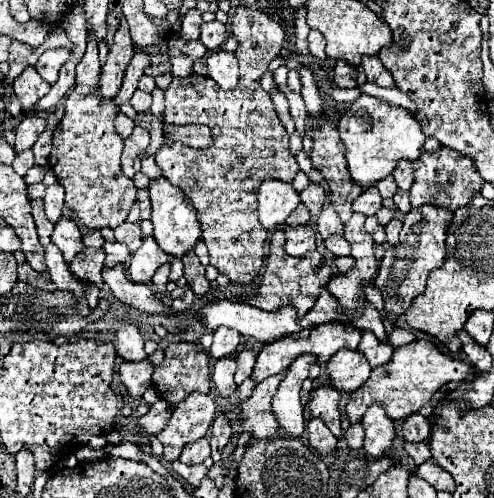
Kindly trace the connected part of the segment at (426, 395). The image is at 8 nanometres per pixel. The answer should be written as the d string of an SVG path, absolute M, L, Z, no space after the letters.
M417 339L409 345L403 345L399 349L395 349L393 359L371 371L371 377L365 381L363 387L359 387L353 395L349 405L345 407L349 421L357 423L361 421L361 417L365 415L365 411L373 405L373 403L381 403L387 411L387 415L391 419L405 419L411 413L417 413L425 403L431 401L431 397L445 385L451 381L465 381L473 375L473 367L467 361L461 359L453 359L445 353L441 353L441 349L427 341L427 339Z

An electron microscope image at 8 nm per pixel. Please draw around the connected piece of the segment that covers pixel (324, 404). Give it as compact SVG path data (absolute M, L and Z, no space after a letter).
M329 385L329 387L313 389L309 393L309 401L307 401L307 409L311 411L311 417L321 417L337 439L343 437L339 397L341 397L341 393Z

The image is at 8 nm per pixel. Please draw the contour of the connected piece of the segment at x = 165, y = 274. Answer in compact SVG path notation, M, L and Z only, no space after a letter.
M171 263L161 265L161 269L155 273L155 277L153 277L153 287L155 287L157 291L163 291L163 289L165 289L165 285L167 285L167 281L169 281L169 271L171 271Z

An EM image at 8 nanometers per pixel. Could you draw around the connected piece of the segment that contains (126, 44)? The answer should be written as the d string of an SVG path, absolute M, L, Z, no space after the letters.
M121 17L121 25L119 25L119 29L115 33L115 43L111 45L107 61L105 61L103 69L101 69L99 91L101 91L103 99L113 99L119 93L121 79L123 79L125 69L127 69L133 55L135 55L135 47L131 43L127 19Z

